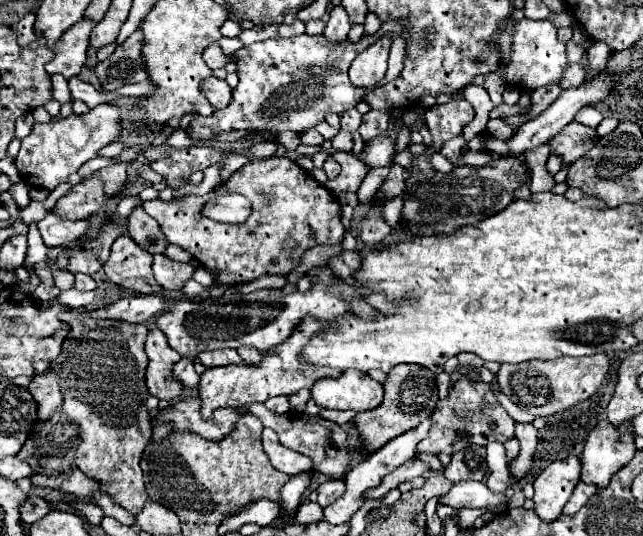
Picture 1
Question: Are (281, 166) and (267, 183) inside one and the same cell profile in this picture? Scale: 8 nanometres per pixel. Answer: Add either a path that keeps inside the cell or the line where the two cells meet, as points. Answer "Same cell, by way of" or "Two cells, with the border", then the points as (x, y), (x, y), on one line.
Same cell, by way of (275, 176)

